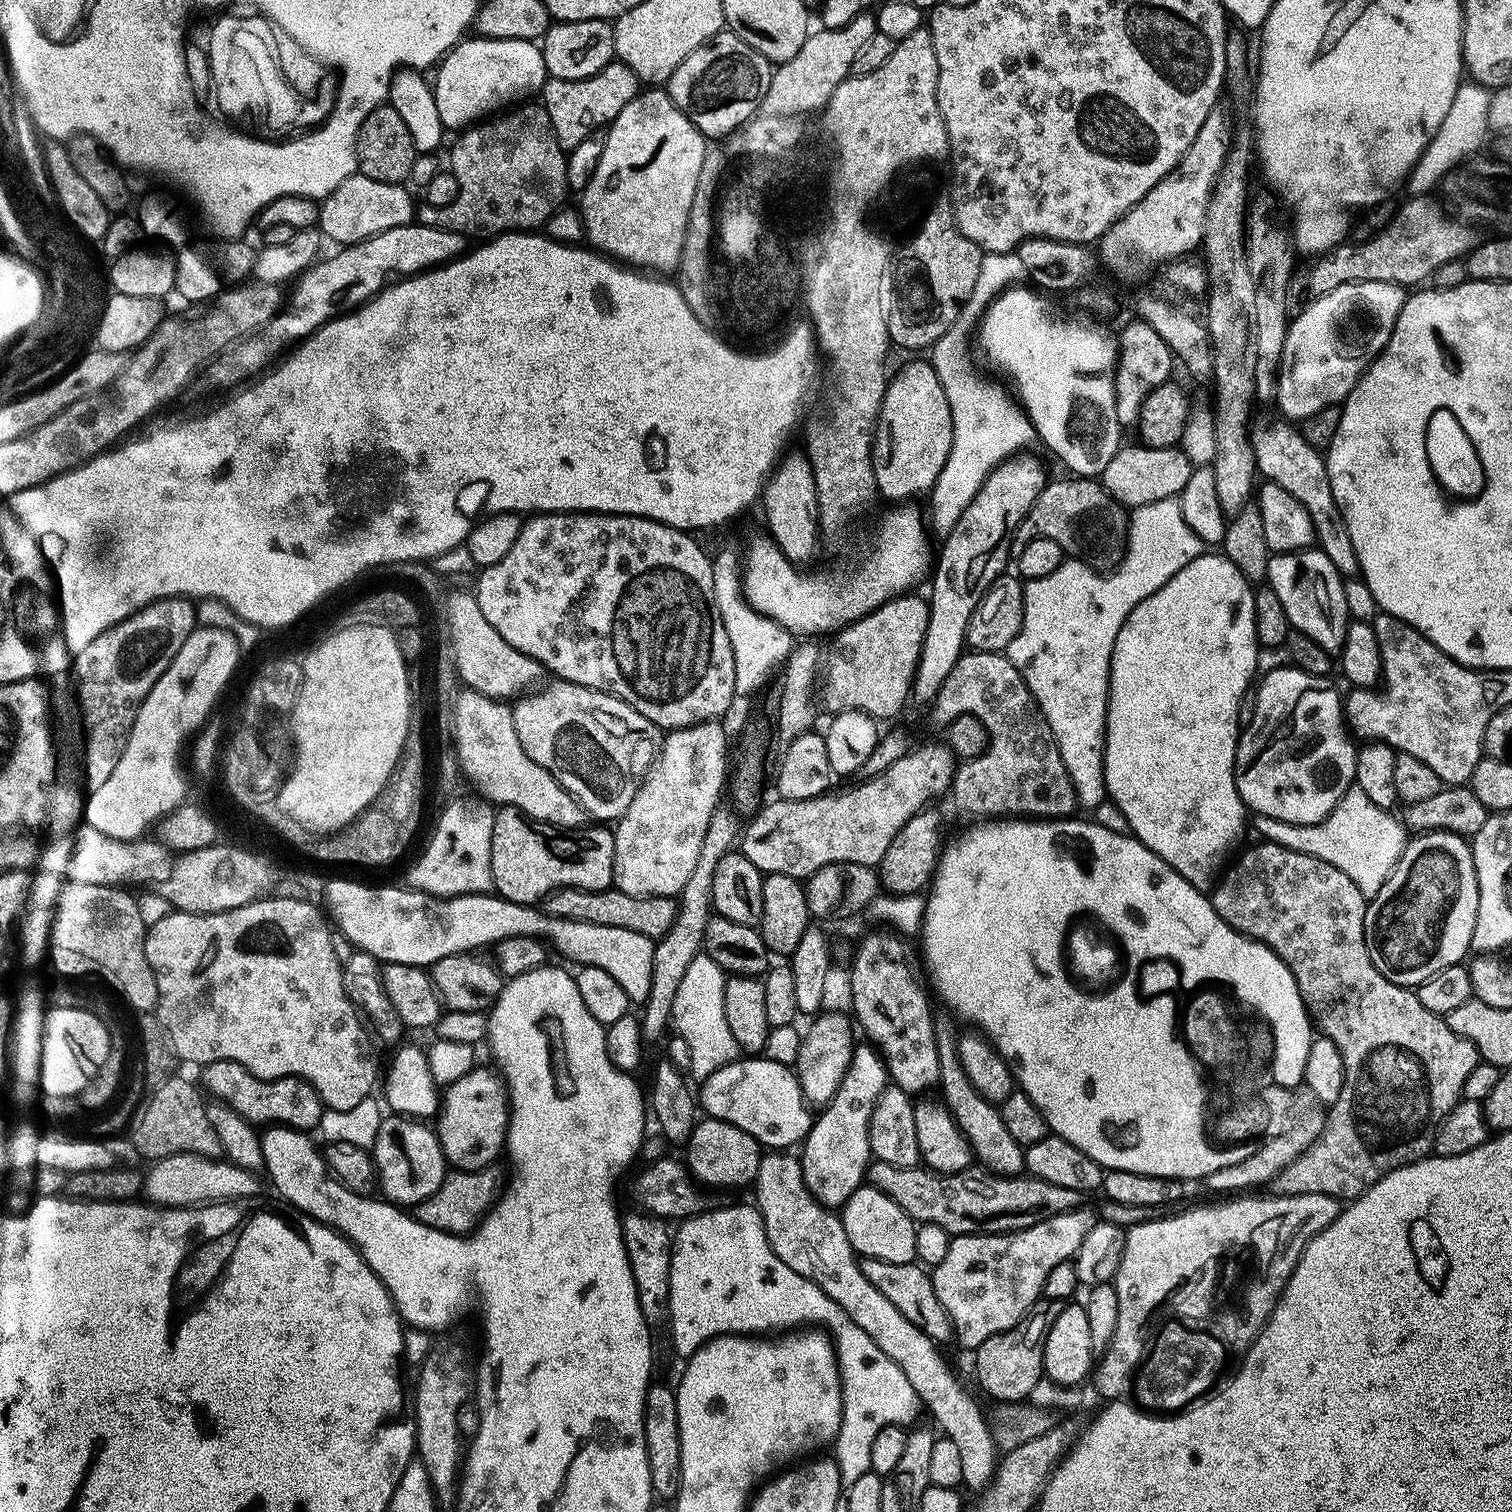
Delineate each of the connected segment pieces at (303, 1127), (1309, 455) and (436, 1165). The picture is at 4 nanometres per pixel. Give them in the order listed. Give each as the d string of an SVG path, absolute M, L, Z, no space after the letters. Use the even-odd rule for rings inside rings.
M214 1062L203 1069L203 1087L213 1092L217 1101L230 1105L257 1126L283 1126L298 1132L315 1133L325 1114L324 1100L309 1080L291 1076L285 1080L263 1080L238 1062Z
M1257 419L1251 425L1254 454L1257 458L1258 472L1265 481L1282 486L1286 494L1290 494L1310 514L1316 531L1319 551L1326 553L1330 562L1345 578L1356 578L1361 575L1360 559L1354 550L1354 542L1350 542L1350 530L1346 526L1346 518L1342 518L1342 510L1334 498L1334 490L1330 486L1327 459L1303 436L1295 432L1288 422L1275 424L1272 420Z
M399 1114L389 1115L382 1122L376 1139L374 1159L378 1175L378 1188L389 1205L404 1210L415 1209L417 1204L426 1202L444 1185L450 1174L448 1159L440 1145L440 1138L427 1123L416 1118Z

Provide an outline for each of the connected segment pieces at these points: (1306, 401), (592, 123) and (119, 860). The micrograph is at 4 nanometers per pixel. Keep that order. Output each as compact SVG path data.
M1348 283L1346 286L1339 287L1328 295L1324 295L1322 299L1316 300L1314 303L1307 305L1297 319L1289 325L1287 340L1285 344L1285 352L1283 352L1282 367L1278 379L1278 408L1285 412L1287 419L1292 422L1296 420L1308 420L1311 416L1316 416L1319 412L1324 412L1327 408L1343 405L1348 397L1352 395L1353 389L1360 383L1362 377L1371 367L1372 364L1381 356L1386 346L1389 345L1390 338L1397 328L1397 320L1401 317L1401 312L1405 308L1405 302L1408 297L1407 289L1394 283Z
M613 62L602 70L602 74L594 74L594 78L578 82L549 79L542 93L542 107L550 114L550 122L554 122L558 142L564 147L565 153L569 153L582 146L586 138L603 133L641 92L642 82L634 70L625 64Z
M87 824L81 825L74 833L74 841L68 838L60 838L51 846L45 848L40 856L40 868L42 873L50 878L61 879L65 882L77 882L83 885L106 885L108 887L132 886L128 884L152 884L159 886L169 881L173 876L176 856L171 848L161 841L152 842L150 838L142 840L125 841L110 838L100 830Z

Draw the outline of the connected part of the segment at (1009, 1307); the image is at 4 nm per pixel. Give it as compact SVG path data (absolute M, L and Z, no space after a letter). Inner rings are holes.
M1081 1210L1052 1216L1025 1232L1010 1236L957 1236L946 1254L946 1262L931 1273L938 1302L946 1306L955 1343L975 1350L990 1338L1014 1330L1029 1310L1045 1295L1047 1279L1058 1266L1075 1261L1086 1234L1098 1223L1095 1211Z

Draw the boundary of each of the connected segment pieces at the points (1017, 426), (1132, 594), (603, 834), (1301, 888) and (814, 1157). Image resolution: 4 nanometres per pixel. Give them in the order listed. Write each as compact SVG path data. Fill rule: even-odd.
M985 255L978 286L961 312L960 321L931 349L932 369L942 382L942 390L946 390L946 398L950 398L950 410L954 414L954 450L950 452L950 462L946 464L946 470L942 470L942 478L938 478L936 487L930 493L930 520L931 523L932 520L936 523L941 534L950 533L954 526L958 526L962 514L966 514L974 498L978 498L982 486L996 468L1005 460L1031 449L1028 447L1032 443L1037 443L1036 427L1032 425L1023 407L1011 395L1008 397L998 385L983 380L976 373L972 356L968 353L968 335L971 332L973 335L989 304L1009 288L1023 285L1028 279L1028 270L1018 255Z
M1179 499L1154 502L1131 513L1126 555L1116 570L1120 572L1101 574L1091 564L1072 558L1050 578L1024 584L1024 628L1006 655L1026 678L1026 686L1050 722L1081 809L1096 808L1106 800L1104 738L1108 735L1108 695L1112 693L1112 655L1118 634L1139 604L1158 594L1170 578L1205 552L1204 541L1183 517Z
M501 807L495 813L496 821L493 828L493 878L496 883L495 891L503 900L511 903L536 906L548 899L553 892L558 892L562 888L577 888L583 892L607 892L613 887L616 879L616 836L608 833L604 826L585 826L583 828L556 828L552 824L543 824L537 820L532 820L522 810L517 808Z
M1272 842L1272 844L1260 844L1257 848L1250 849L1225 876L1223 873L1222 879L1215 885L1210 899L1214 910L1222 918L1222 922L1226 922L1234 931L1241 932L1249 940L1257 940L1260 944L1265 944L1275 956L1282 958L1282 962L1286 962L1290 974L1294 974L1294 978L1298 982L1298 990L1302 994L1304 1008L1312 1017L1315 1031L1323 1039L1332 1040L1334 1046L1338 1046L1346 1070L1342 1098L1338 1098L1338 1102L1331 1105L1330 1111L1327 1113L1325 1130L1320 1136L1319 1143L1310 1146L1308 1152L1301 1154L1289 1168L1272 1181L1271 1191L1278 1196L1326 1194L1341 1202L1351 1202L1360 1196L1365 1196L1378 1182L1382 1182L1382 1178L1394 1174L1394 1170L1429 1159L1436 1147L1437 1129L1464 1099L1466 1078L1470 1078L1470 1074L1474 1074L1474 1070L1482 1061L1474 1045L1466 1042L1466 1038L1458 1038L1458 1034L1454 1034L1454 1030L1450 1030L1445 1017L1430 1014L1430 1010L1426 1010L1426 1006L1422 1006L1422 1002L1418 1002L1415 991L1399 988L1397 984L1390 982L1380 973L1378 966L1374 966L1374 962L1370 962L1370 950L1366 946L1366 914L1370 900L1363 896L1362 890L1358 890L1358 886L1354 886L1354 882L1346 874L1342 874L1342 870L1338 870L1310 854L1295 852L1289 848L1284 848L1278 842Z
M868 1042L855 1047L852 1064L832 1101L821 1111L813 1123L811 1134L800 1153L803 1180L820 1204L829 1210L840 1210L863 1187L872 1164L869 1144L869 1122L878 1098L889 1087L890 1077L881 1053Z

